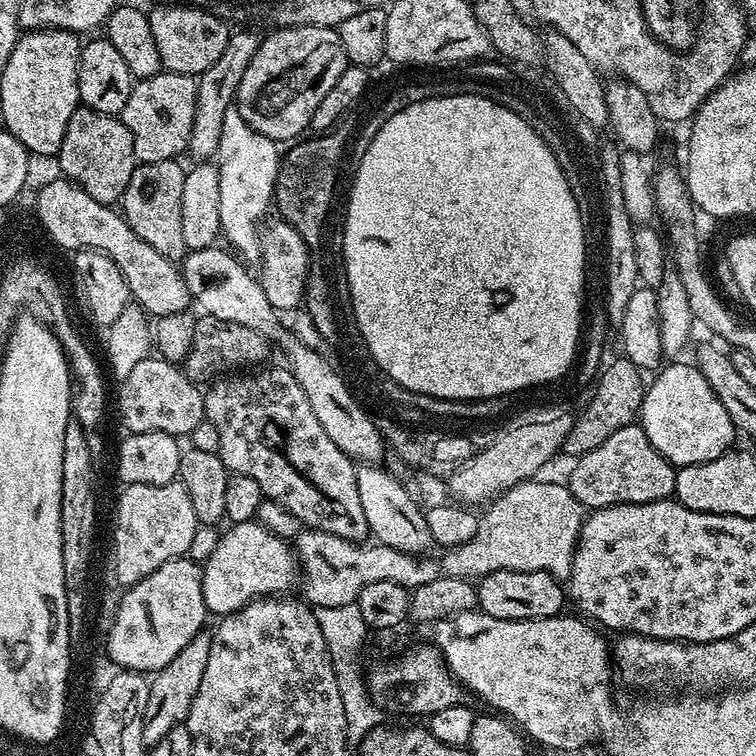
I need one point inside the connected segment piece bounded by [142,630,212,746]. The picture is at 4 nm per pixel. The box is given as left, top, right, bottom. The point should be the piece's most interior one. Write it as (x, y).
(172, 690)

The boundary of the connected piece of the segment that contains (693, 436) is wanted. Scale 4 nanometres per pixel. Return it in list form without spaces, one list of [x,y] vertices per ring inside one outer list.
[[[680,362],[665,363],[653,375],[657,375],[653,380],[651,377],[640,407],[638,423],[644,429],[646,438],[650,438],[654,450],[658,450],[658,454],[662,454],[673,466],[710,462],[733,447],[732,439],[737,439],[738,436],[736,427],[730,422],[730,414],[726,414],[726,406],[722,406],[722,402],[718,402],[718,394],[714,394],[714,390],[710,390],[710,382],[706,382],[706,378],[702,378],[695,363],[676,363]]]

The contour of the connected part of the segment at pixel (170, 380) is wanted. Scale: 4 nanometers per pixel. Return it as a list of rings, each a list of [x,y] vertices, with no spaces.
[[[149,358],[138,362],[126,378],[119,381],[120,393],[116,396],[116,408],[120,411],[120,420],[133,432],[161,432],[177,438],[191,437],[192,431],[204,418],[204,392],[201,391],[189,376],[184,373],[183,367],[171,364],[168,360]]]

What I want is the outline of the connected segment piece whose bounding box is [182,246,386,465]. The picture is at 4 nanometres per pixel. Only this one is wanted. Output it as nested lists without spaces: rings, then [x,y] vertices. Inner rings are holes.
[[[213,246],[211,248],[191,249],[191,251],[189,251],[188,255],[185,256],[182,261],[184,281],[186,282],[186,286],[188,287],[188,293],[190,293],[193,298],[195,307],[200,307],[201,309],[199,311],[203,313],[203,315],[213,316],[214,318],[222,318],[226,322],[238,322],[242,326],[250,326],[250,330],[254,330],[258,334],[262,334],[269,341],[275,342],[275,340],[277,340],[277,342],[280,343],[281,350],[284,351],[285,358],[288,359],[288,361],[286,361],[286,364],[291,371],[292,377],[294,377],[295,380],[298,382],[298,386],[302,386],[302,390],[306,394],[306,398],[310,402],[310,410],[314,410],[314,415],[318,417],[318,422],[322,422],[322,430],[326,430],[326,434],[330,434],[330,442],[334,442],[334,446],[338,446],[338,450],[342,450],[344,453],[346,453],[353,462],[359,462],[361,465],[379,465],[381,461],[383,461],[380,459],[383,458],[384,452],[386,453],[385,441],[380,435],[380,429],[378,427],[377,421],[375,419],[372,421],[371,419],[373,419],[373,417],[369,415],[363,405],[356,401],[354,397],[350,396],[347,379],[345,379],[345,377],[341,375],[341,373],[340,376],[338,373],[336,373],[335,366],[330,364],[327,358],[323,356],[325,354],[323,351],[311,348],[310,346],[306,346],[303,342],[301,342],[300,339],[298,339],[297,336],[292,335],[291,331],[289,331],[289,329],[285,327],[285,325],[284,328],[282,325],[280,325],[281,317],[278,315],[276,308],[274,306],[270,306],[270,302],[266,299],[266,290],[262,290],[259,279],[257,279],[257,277],[253,275],[253,273],[251,276],[251,274],[248,273],[246,269],[244,269],[247,268],[245,261],[241,260],[239,255],[233,254],[231,251],[229,251],[227,247],[224,247],[225,249],[220,247],[221,246]]]

